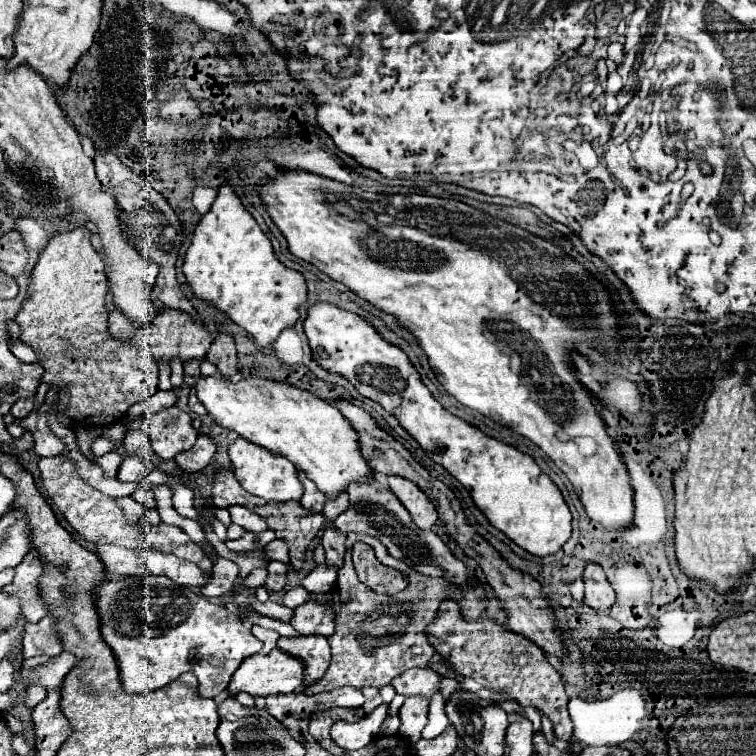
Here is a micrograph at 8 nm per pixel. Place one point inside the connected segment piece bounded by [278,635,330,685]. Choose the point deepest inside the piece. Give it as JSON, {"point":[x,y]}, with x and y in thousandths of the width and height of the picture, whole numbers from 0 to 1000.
{"point":[414,858]}

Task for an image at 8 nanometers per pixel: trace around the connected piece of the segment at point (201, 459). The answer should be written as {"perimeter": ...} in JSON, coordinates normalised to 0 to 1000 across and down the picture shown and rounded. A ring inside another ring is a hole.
{"perimeter":[[[262,575],[262,581],[259,581],[259,586],[257,586],[254,594],[241,597],[238,602],[233,602],[233,612],[241,620],[257,626],[257,623],[270,620],[278,612],[278,607],[283,604],[283,599],[286,599],[286,589],[283,589],[280,578]]]}

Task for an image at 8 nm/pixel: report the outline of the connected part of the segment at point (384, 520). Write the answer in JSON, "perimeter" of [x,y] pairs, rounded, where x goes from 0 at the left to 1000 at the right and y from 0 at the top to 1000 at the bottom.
{"perimeter":[[[492,628],[492,639],[466,639],[460,655],[463,655],[460,676],[444,684],[444,697],[450,702],[484,705],[503,713],[503,718],[508,718],[508,724],[519,737],[534,742],[542,753],[550,753],[558,761],[590,763],[593,769],[606,774],[614,774],[619,769],[616,747],[595,731],[590,718],[574,702],[553,700],[550,692],[545,692],[545,684],[540,681],[537,671],[495,628]]]}

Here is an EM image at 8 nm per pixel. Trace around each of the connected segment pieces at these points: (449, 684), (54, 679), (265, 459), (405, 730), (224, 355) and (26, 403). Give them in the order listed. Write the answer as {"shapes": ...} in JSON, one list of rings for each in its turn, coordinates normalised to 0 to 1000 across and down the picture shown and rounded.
{"shapes":[[[[586,896],[582,898],[582,914],[585,914],[587,930],[593,927],[595,919],[606,910],[607,905],[603,898]]],[[[82,861],[79,866],[69,869],[63,877],[48,882],[45,893],[48,893],[48,903],[53,903],[56,909],[61,911],[69,911],[69,909],[79,909],[87,890],[101,880],[101,869],[93,864],[93,861]]],[[[315,578],[304,591],[302,591],[304,610],[310,615],[310,628],[317,636],[317,642],[347,660],[354,663],[384,663],[384,660],[397,660],[402,647],[399,639],[392,631],[392,618],[381,612],[381,607],[370,607],[370,602],[360,602],[349,597],[347,591],[339,591],[339,586],[328,586],[328,581]]],[[[548,919],[529,935],[529,972],[534,972],[540,983],[550,983],[556,978],[556,970],[566,956],[566,930],[566,922]]],[[[288,440],[286,448],[280,451],[278,464],[272,467],[272,475],[280,478],[296,499],[312,496],[315,493],[315,467],[312,467],[310,446],[302,440]]],[[[37,525],[37,528],[24,528],[24,530],[16,536],[13,546],[16,546],[21,554],[32,554],[42,541],[45,541],[45,533],[40,533],[40,525]]]]}

